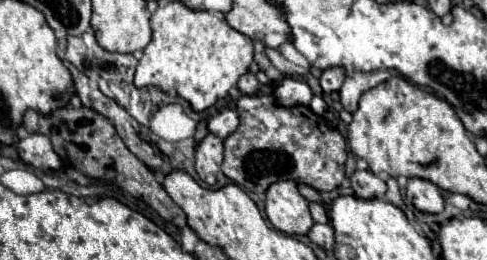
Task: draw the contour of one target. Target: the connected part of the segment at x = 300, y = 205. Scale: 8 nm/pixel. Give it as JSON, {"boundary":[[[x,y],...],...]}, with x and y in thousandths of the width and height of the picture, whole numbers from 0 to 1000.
{"boundary":[[[602,696],[552,719],[544,812],[556,865],[585,904],[630,904],[643,873],[634,788]]]}

